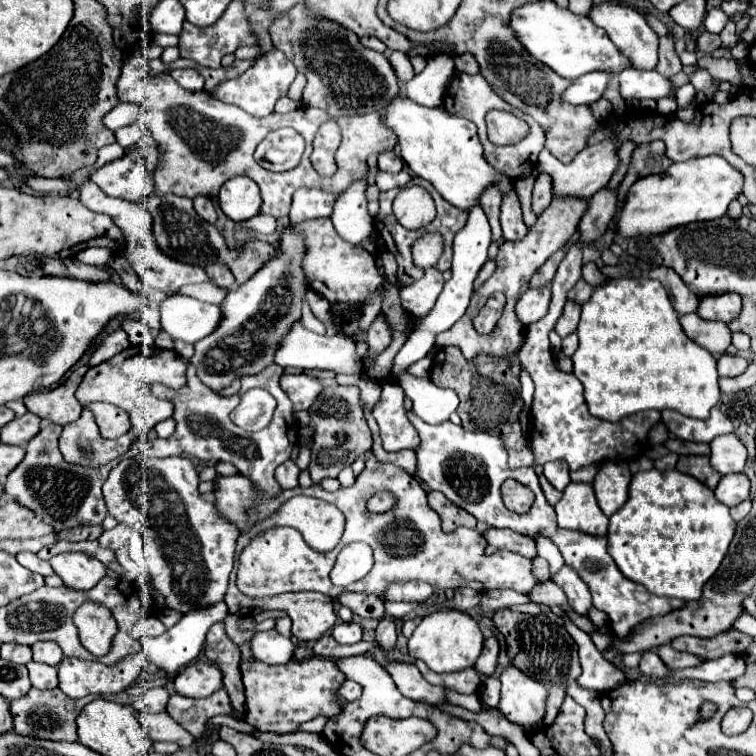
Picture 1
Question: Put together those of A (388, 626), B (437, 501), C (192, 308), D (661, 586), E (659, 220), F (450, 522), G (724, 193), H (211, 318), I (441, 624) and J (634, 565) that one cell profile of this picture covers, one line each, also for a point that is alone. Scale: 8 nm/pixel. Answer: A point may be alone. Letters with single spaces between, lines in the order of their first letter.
A
B F
C H
D J
E G
I

